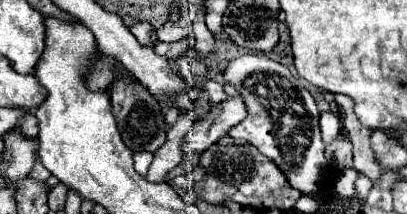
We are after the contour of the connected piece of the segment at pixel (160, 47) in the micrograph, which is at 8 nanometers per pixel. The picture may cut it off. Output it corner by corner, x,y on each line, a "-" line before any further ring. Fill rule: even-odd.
189,35
189,37
181,39
181,41
175,41
175,43
157,43
153,49
155,49
157,55
163,55
163,57
167,57
167,59
177,59
177,57
183,55
193,43
195,43
195,39
193,39
193,35

